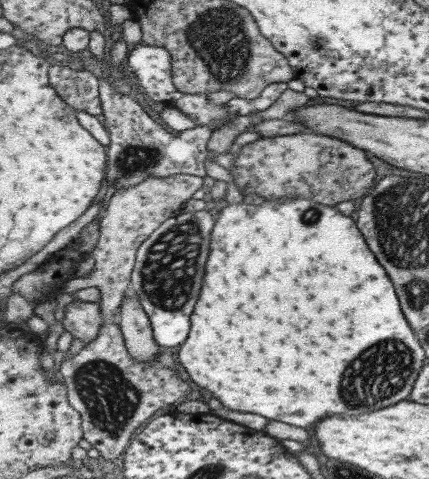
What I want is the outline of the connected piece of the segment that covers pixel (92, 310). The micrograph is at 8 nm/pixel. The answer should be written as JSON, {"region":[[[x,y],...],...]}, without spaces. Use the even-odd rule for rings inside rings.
{"region":[[[73,300],[65,308],[63,327],[86,344],[97,339],[104,324],[101,302]]]}

